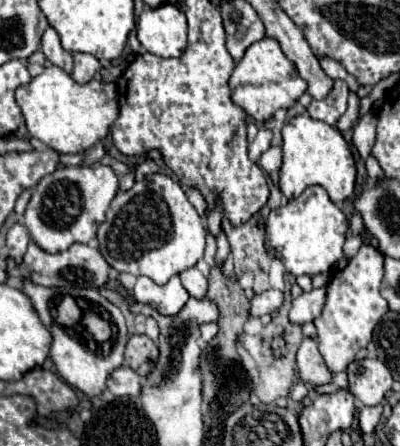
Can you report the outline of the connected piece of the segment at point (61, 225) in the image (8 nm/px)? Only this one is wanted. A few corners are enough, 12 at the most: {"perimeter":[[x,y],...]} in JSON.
{"perimeter":[[59,168],[31,190],[33,242],[59,252],[95,238],[119,178]]}

